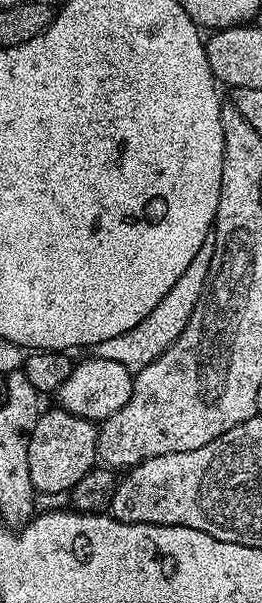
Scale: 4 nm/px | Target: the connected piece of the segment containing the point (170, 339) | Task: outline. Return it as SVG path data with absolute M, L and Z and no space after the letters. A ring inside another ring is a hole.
M208 237L204 240L200 252L196 252L196 260L192 260L190 270L184 272L184 276L180 276L180 280L176 280L176 284L172 284L172 292L168 292L166 299L148 317L140 320L140 324L136 324L136 328L132 328L120 336L112 336L112 340L104 340L93 346L93 357L116 360L116 364L124 364L124 368L128 368L131 372L142 370L148 364L155 362L178 339L180 332L184 332L196 304L202 299L213 255L214 240L213 237Z

